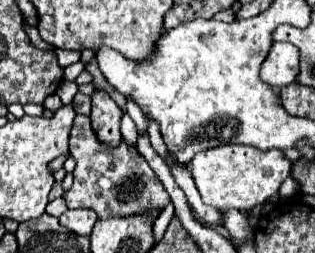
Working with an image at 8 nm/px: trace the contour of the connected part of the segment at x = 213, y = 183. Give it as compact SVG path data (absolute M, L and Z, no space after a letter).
M220 145L208 151L200 151L190 161L190 169L194 183L208 205L220 211L250 211L278 193L280 185L290 175L290 161L278 149L260 151L250 145Z

